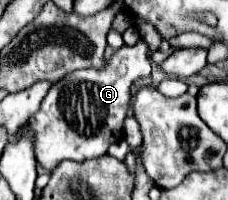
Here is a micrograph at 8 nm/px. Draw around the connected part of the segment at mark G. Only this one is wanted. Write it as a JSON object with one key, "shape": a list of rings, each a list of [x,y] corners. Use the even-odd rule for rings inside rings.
{"shape":[[[138,41],[134,47],[124,45],[112,55],[112,59],[106,61],[106,65],[102,69],[74,71],[50,87],[38,113],[28,121],[30,129],[34,129],[34,135],[36,135],[36,161],[46,171],[52,171],[64,159],[82,163],[88,159],[102,157],[102,155],[106,155],[106,151],[112,143],[122,139],[122,135],[124,135],[122,125],[124,125],[124,119],[126,119],[126,113],[130,107],[130,99],[132,99],[130,87],[136,79],[148,77],[152,71],[146,53],[148,53],[148,45],[144,41]]]}

